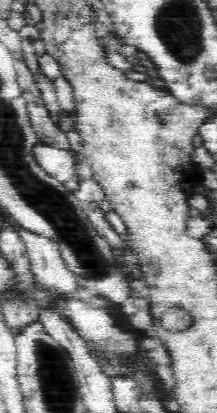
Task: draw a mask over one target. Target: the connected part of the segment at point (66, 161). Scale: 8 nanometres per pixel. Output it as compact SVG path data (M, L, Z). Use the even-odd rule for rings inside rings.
M38 141L33 148L35 160L59 182L73 179L75 161L68 150Z

